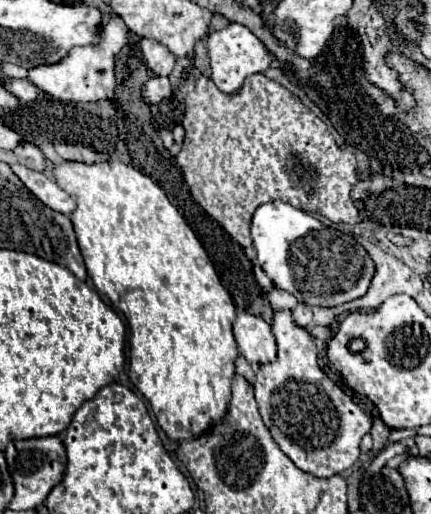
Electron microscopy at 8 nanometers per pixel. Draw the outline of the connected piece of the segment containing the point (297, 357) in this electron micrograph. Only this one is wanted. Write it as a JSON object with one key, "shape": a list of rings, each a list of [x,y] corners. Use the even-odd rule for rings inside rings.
{"shape":[[[288,310],[274,314],[272,332],[278,344],[278,360],[266,366],[266,372],[256,374],[254,394],[258,402],[260,416],[268,426],[274,442],[280,450],[304,472],[310,472],[318,478],[330,478],[334,474],[342,474],[360,458],[360,440],[372,428],[372,418],[366,416],[350,396],[344,394],[318,366],[318,348],[310,338],[308,330],[294,324],[292,314]]]}

